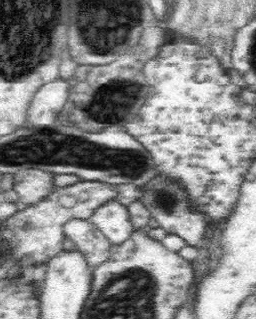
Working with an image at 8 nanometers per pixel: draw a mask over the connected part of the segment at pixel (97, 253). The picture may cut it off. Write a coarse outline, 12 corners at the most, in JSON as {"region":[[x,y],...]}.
{"region":[[67,221],[64,235],[94,270],[111,245],[90,221]]}

